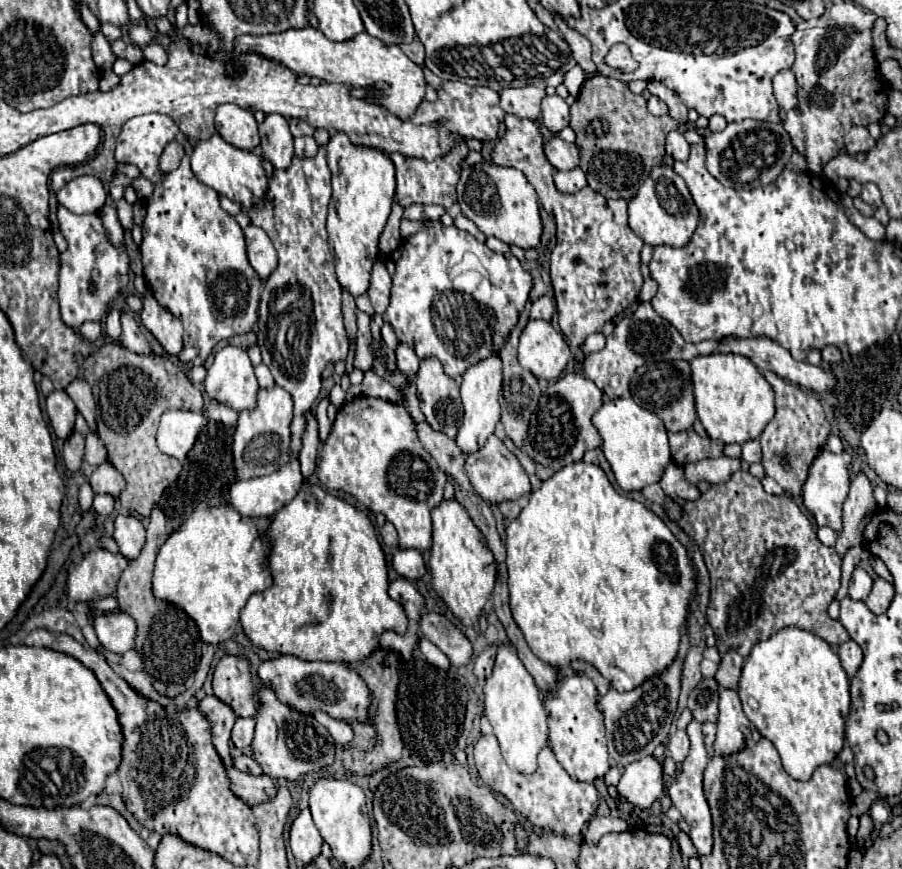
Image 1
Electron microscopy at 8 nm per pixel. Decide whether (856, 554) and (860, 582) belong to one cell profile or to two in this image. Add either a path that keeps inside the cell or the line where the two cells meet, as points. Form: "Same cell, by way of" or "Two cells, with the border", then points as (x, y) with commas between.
Two cells, with the border (848, 596), (848, 586), (854, 568), (859, 564)

